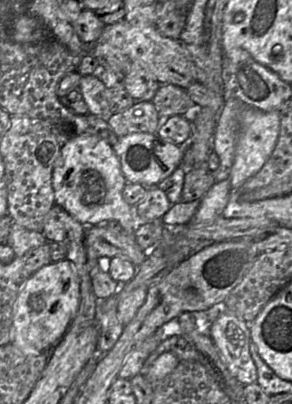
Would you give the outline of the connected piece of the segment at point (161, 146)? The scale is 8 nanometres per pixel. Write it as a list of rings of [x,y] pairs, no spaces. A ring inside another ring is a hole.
[[[132,133],[118,138],[112,148],[119,158],[127,182],[156,187],[176,170],[183,159],[184,147],[165,140],[156,133]]]

